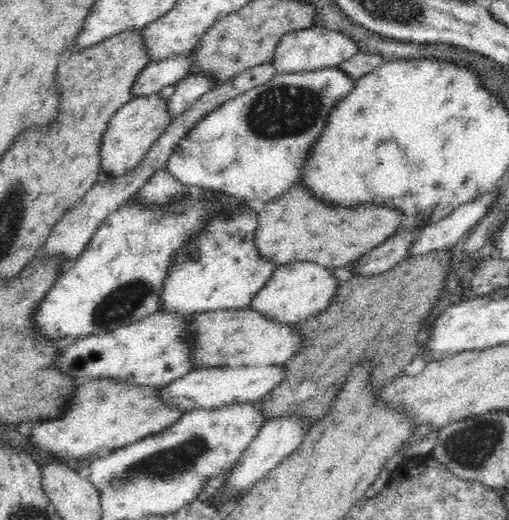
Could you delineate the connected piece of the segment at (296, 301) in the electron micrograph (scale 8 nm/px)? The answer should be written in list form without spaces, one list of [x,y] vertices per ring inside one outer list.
[[[307,260],[279,265],[273,271],[273,275],[270,275],[268,282],[256,293],[249,306],[283,325],[294,325],[312,318],[331,303],[339,287],[328,269],[329,267],[321,267]]]

